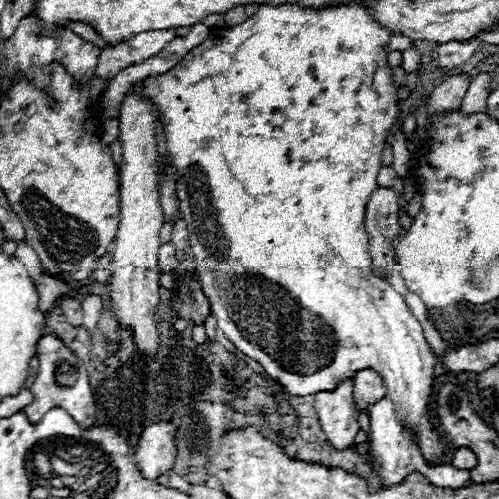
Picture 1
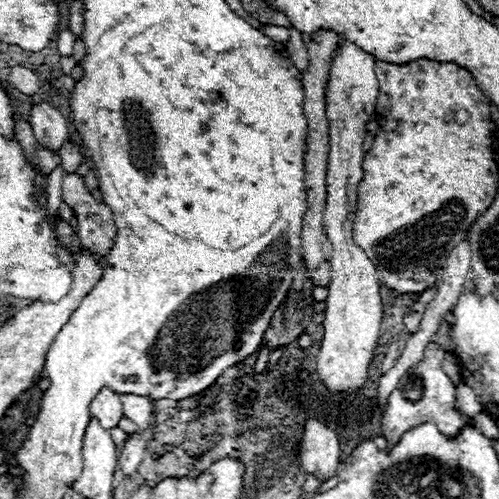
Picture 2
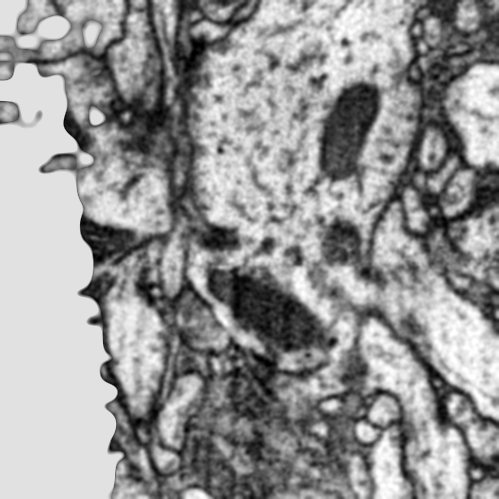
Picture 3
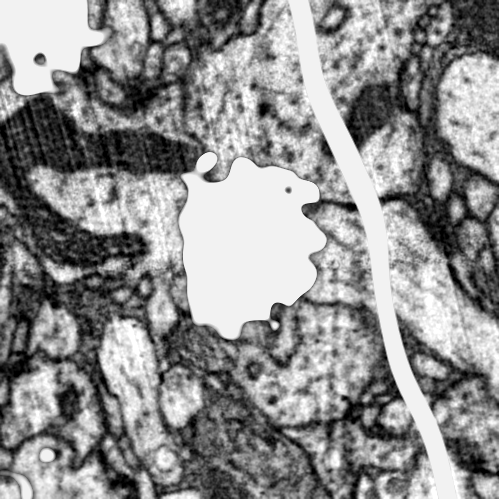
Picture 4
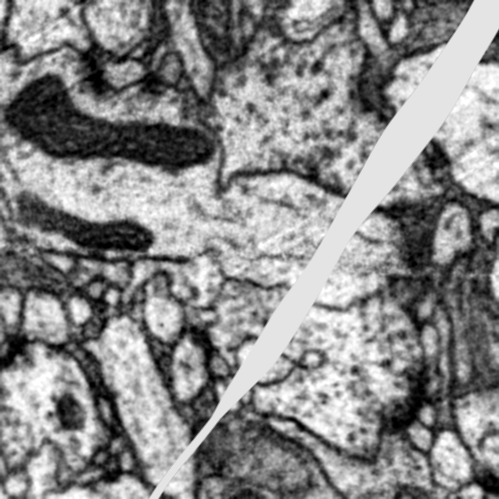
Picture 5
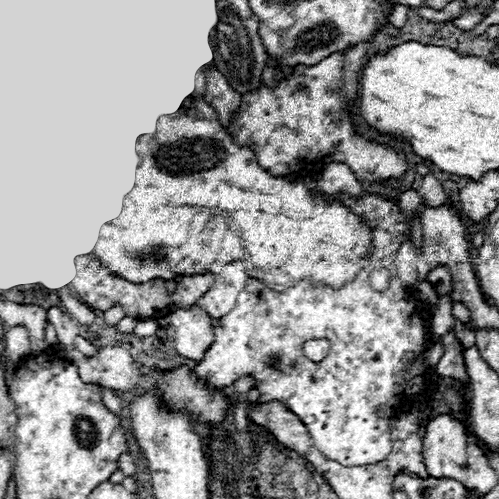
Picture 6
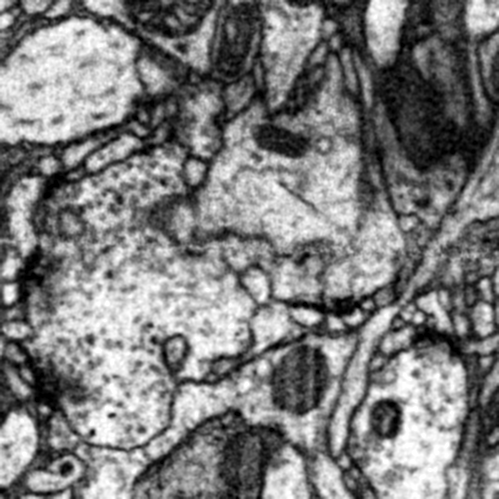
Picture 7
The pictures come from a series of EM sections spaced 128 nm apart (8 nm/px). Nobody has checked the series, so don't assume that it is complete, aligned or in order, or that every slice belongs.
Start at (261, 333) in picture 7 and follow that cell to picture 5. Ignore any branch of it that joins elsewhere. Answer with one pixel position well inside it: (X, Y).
(165, 318)

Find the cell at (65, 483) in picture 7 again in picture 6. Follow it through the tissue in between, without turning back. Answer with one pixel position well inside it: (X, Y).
(429, 494)

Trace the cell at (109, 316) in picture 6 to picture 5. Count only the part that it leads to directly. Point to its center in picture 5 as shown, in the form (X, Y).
(95, 291)

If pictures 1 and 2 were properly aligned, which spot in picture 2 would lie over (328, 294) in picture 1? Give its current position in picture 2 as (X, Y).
(155, 299)

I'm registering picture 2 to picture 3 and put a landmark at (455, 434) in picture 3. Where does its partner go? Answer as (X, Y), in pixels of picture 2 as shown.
(26, 437)

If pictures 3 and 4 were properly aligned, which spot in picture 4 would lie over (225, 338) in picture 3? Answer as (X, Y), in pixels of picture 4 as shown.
(214, 342)

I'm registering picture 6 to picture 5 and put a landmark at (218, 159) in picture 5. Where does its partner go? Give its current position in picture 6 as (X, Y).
(228, 165)

